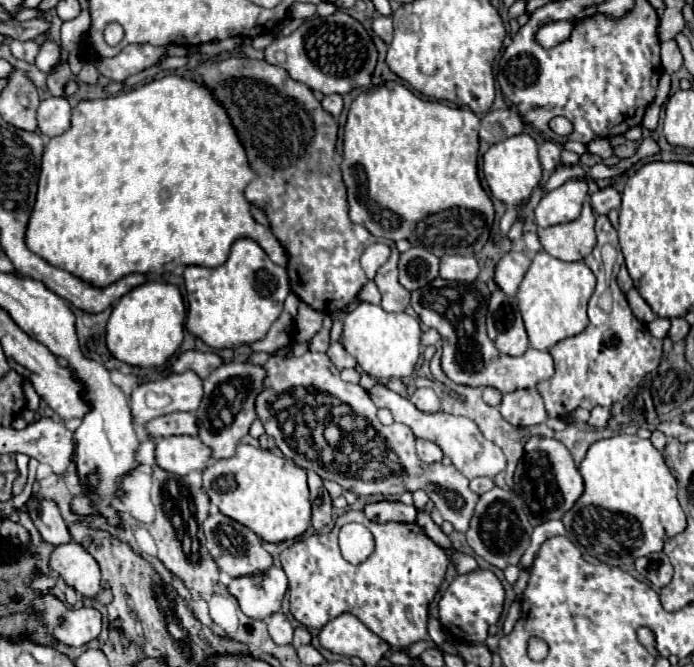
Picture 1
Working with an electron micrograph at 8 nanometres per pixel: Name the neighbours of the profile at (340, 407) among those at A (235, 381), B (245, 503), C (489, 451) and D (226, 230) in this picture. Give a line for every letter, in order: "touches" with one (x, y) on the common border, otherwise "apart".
A: touches (260, 392)
B: touches (291, 459)
C: touches (408, 427)
D: apart

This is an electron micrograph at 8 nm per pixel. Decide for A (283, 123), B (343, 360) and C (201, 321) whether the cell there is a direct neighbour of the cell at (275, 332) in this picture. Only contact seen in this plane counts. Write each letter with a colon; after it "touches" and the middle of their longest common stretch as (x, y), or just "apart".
A: touches (297, 295)
B: apart
C: touches (274, 320)

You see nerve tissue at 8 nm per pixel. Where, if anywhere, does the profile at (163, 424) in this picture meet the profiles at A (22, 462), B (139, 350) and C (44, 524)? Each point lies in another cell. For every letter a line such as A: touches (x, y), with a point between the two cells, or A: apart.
A: apart
B: apart
C: apart

